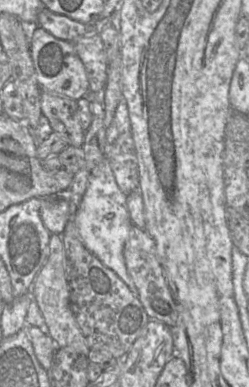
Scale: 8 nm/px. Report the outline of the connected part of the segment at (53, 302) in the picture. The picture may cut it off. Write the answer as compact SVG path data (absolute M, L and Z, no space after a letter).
M51 235L49 250L47 261L34 280L32 298L37 302L50 332L50 337L54 340L57 347L70 347L87 356L90 348L86 343L85 337L80 330L71 309L70 288L66 278L64 247L61 235Z

